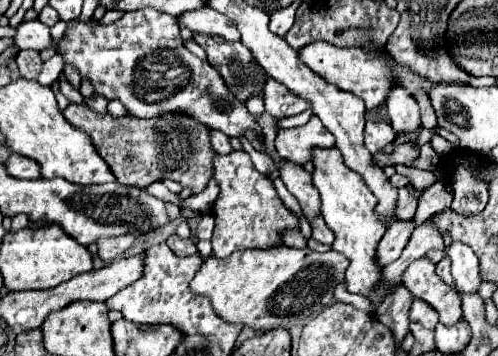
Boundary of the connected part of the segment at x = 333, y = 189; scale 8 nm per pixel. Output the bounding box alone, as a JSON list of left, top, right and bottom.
[312,148,396,314]

